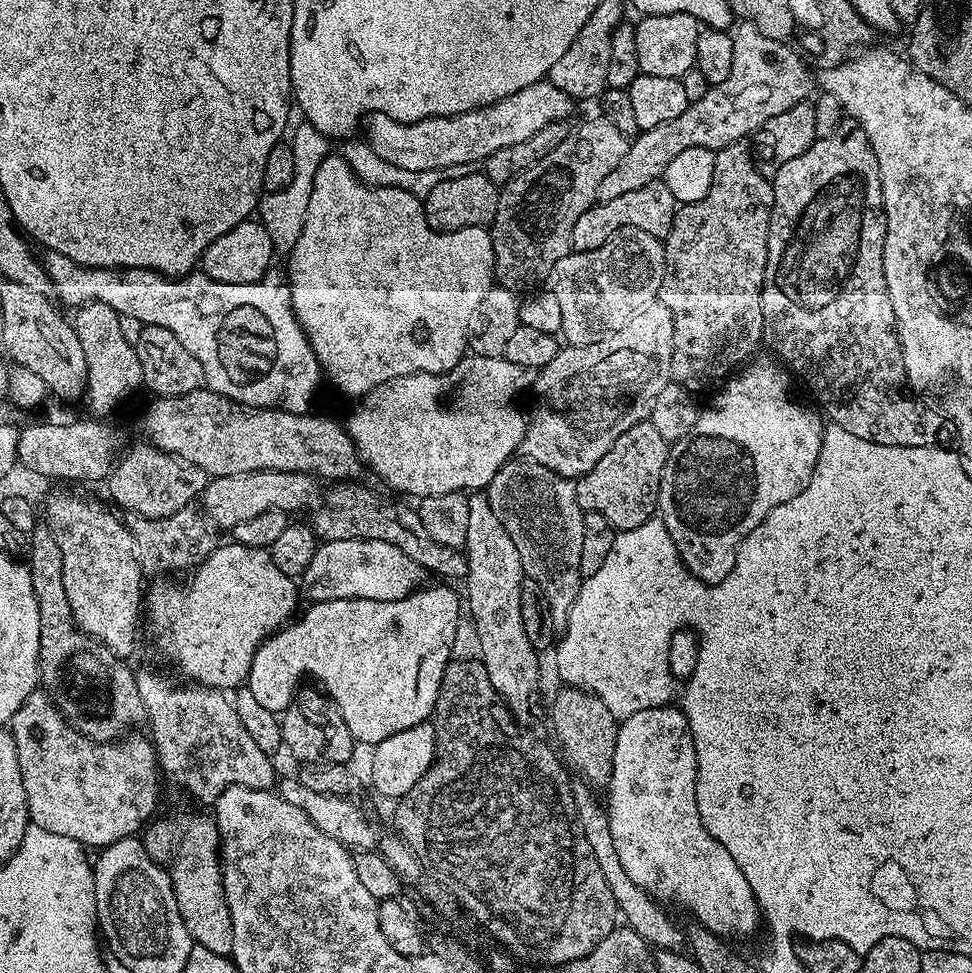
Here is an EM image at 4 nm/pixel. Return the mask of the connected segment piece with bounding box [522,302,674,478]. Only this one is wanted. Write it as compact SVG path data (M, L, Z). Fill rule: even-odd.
M659 302L646 306L646 310L642 310L634 318L630 318L630 322L626 322L626 326L622 326L622 330L613 332L612 335L602 338L598 342L561 347L560 352L554 354L554 359L545 368L539 369L531 381L532 412L530 408L526 416L528 429L524 431L523 455L536 464L554 470L560 476L579 478L586 475L596 465L598 458L602 458L602 454L606 454L606 450L610 450L610 446L614 446L614 442L618 442L618 438L622 438L622 434L626 434L626 430L630 430L630 426L638 426L638 422L651 417L654 402L658 402L658 394L662 394L662 390L666 390L666 386L672 380L673 350L674 322L672 321L672 315L666 305Z

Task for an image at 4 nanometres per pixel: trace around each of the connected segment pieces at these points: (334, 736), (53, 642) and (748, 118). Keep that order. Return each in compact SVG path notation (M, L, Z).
M301 687L280 716L284 748L292 751L300 759L301 765L348 764L354 747L350 726L346 726L336 703L319 687L311 687Z
M37 523L31 529L26 563L30 582L34 582L34 598L38 598L39 683L43 691L81 734L98 744L120 740L129 730L135 729L132 727L139 720L141 723L145 719L134 668L102 641L77 627L66 598L68 584L62 582L62 550L47 523Z
M747 22L735 25L732 41L734 42L734 67L730 70L730 78L726 78L726 82L721 84L711 85L706 96L689 103L688 109L678 114L678 118L670 122L662 122L662 126L654 126L654 130L640 132L629 143L626 158L622 158L622 162L618 162L618 166L614 166L614 170L610 170L610 174L606 174L606 178L602 180L602 186L598 188L596 195L597 201L610 202L610 198L630 194L630 190L638 190L641 186L661 179L666 166L670 166L670 162L676 155L682 154L682 150L690 150L690 146L702 146L715 150L751 137L752 133L758 131L770 118L782 114L782 110L790 110L790 106L805 103L813 95L814 72L812 76L811 70L804 65L803 58L791 48L791 43L770 38Z

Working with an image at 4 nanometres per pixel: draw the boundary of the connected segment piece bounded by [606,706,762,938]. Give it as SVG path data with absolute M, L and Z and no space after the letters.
M672 707L638 710L638 714L619 721L612 773L606 785L606 811L610 834L614 834L614 850L618 850L618 859L626 874L661 905L677 904L685 908L699 927L721 938L752 936L762 924L760 907L756 905L750 882L746 882L746 874L742 874L738 862L709 834L698 814L694 738L683 707Z

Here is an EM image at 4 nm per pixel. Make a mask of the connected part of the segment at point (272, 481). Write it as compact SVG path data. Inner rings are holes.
M262 470L250 474L214 476L209 479L202 493L202 501L204 500L202 512L217 529L224 528L224 530L238 526L238 522L247 522L257 514L266 514L266 510L278 510L289 514L304 511L307 513L322 499L322 488L319 486L321 487L317 477L310 476L307 472Z

